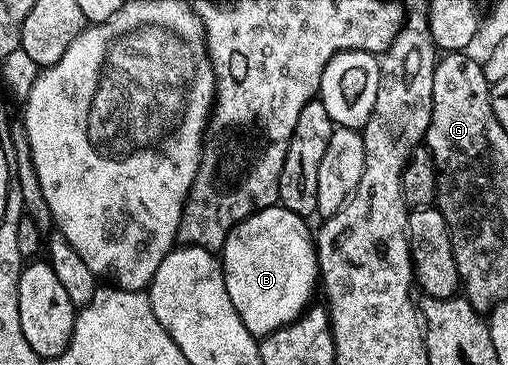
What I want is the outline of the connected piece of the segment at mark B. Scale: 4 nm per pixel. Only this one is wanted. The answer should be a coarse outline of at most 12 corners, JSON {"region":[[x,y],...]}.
{"region":[[280,203],[230,230],[224,287],[253,337],[311,304],[318,250]]}

